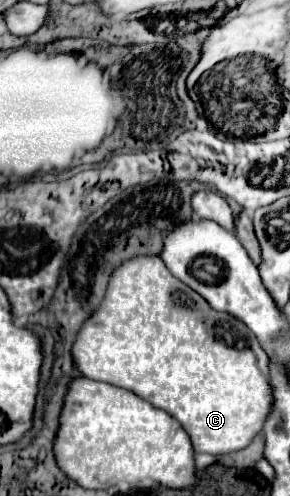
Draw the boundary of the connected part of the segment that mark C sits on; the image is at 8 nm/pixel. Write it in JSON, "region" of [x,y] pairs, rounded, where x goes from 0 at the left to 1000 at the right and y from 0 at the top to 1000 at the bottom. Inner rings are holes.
{"region":[[[472,516],[390,544],[362,605],[307,649],[279,657],[279,669],[266,669],[266,685],[245,694],[245,718],[259,742],[293,762],[466,790],[624,851],[672,911],[776,915],[755,927],[810,944],[866,944],[907,923],[907,879],[879,875],[900,871],[907,847],[941,823],[914,706],[831,645],[734,625],[707,601],[617,569],[541,516]]]}

